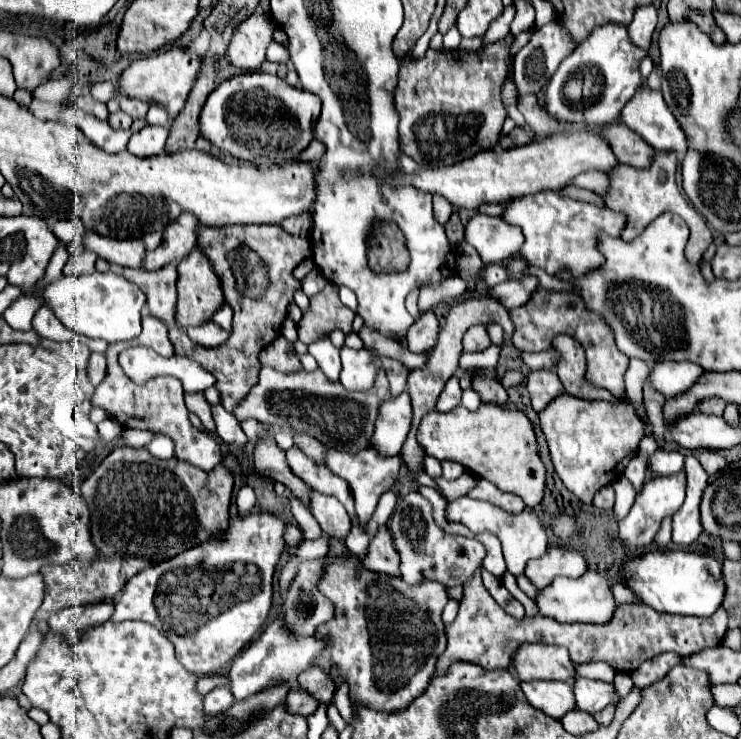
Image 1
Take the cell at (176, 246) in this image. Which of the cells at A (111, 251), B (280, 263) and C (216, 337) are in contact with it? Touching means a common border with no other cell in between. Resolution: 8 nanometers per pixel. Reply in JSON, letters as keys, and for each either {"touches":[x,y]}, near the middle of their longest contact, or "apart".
{"A":{"touches":[144,259]},"B":{"touches":[197,235]},"C":"apart"}

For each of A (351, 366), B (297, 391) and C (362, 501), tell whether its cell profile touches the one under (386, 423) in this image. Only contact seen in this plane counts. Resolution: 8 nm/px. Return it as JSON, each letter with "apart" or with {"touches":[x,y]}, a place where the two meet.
{"A":"apart","B":{"touches":[376,419]},"C":{"touches":[382,453]}}

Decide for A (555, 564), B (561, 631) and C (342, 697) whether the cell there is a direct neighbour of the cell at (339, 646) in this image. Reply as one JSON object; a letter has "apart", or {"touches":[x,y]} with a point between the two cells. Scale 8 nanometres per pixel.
{"A":"apart","B":{"touches":[443,650]},"C":{"touches":[349,691]}}

